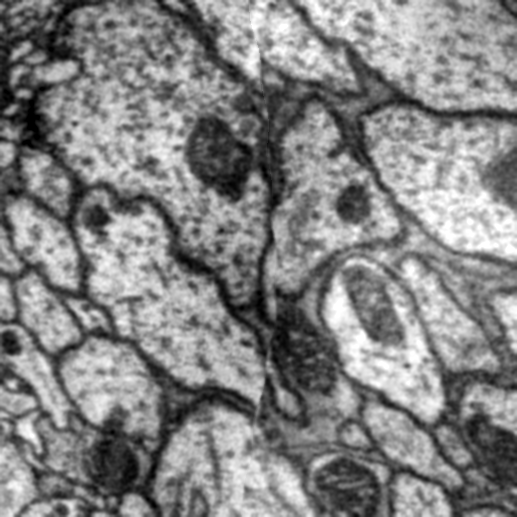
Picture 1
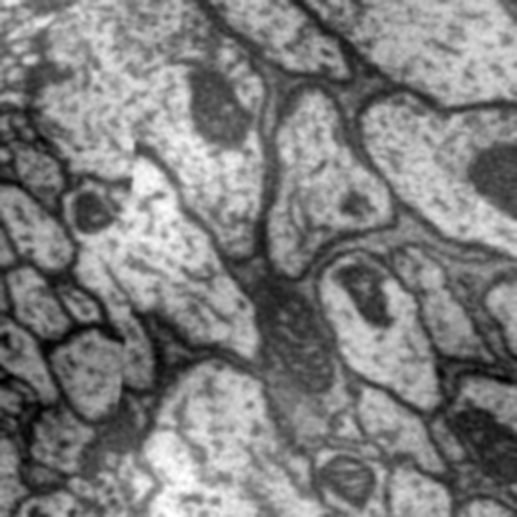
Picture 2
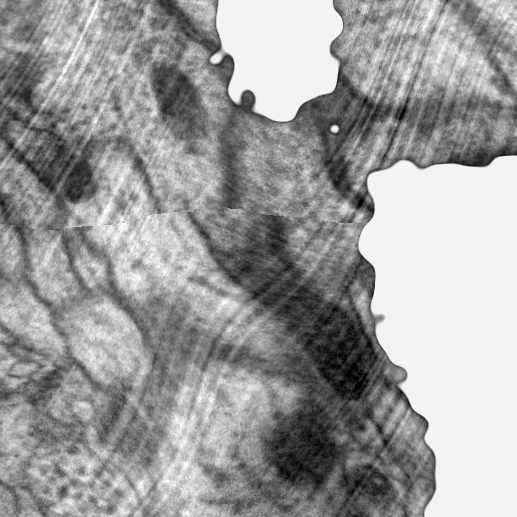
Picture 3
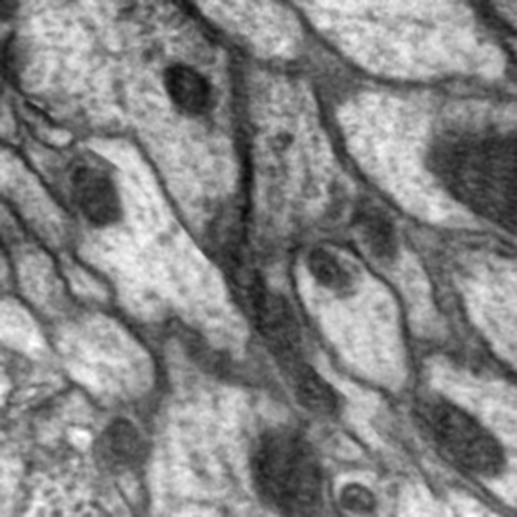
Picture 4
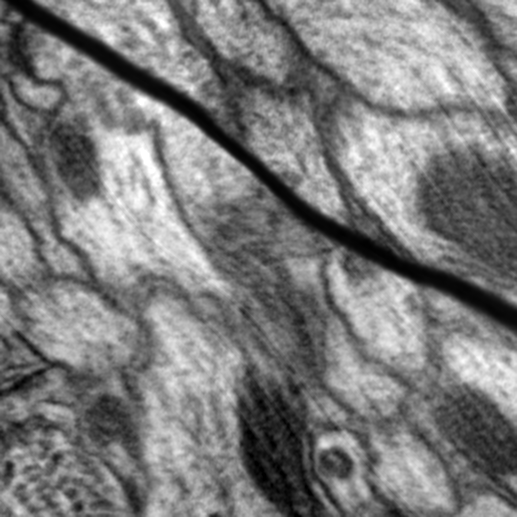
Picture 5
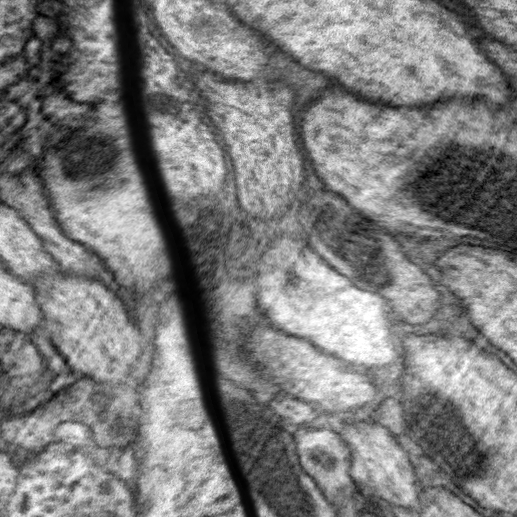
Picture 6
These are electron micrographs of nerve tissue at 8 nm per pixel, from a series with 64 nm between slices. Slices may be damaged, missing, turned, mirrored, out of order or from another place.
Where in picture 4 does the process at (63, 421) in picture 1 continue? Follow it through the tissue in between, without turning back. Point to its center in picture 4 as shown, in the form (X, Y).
(7, 319)

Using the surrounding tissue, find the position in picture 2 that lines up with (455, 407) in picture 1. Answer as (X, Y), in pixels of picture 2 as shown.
(456, 406)

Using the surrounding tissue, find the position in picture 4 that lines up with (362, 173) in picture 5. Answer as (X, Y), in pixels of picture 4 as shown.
(357, 131)

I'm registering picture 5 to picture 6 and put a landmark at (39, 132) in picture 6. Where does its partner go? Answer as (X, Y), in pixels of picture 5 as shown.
(20, 116)

